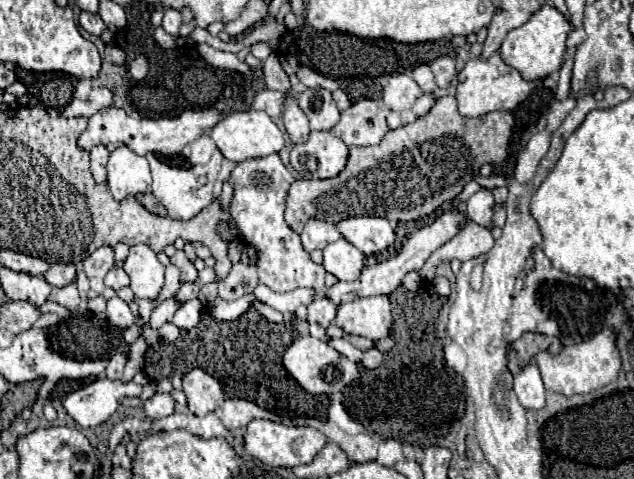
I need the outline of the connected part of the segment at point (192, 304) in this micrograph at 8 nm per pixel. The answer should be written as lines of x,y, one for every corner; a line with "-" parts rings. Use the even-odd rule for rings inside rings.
190,299
182,305
182,309
178,309
176,317
172,323
176,323
180,329
190,329
200,321
200,311
202,311
202,303
198,299

